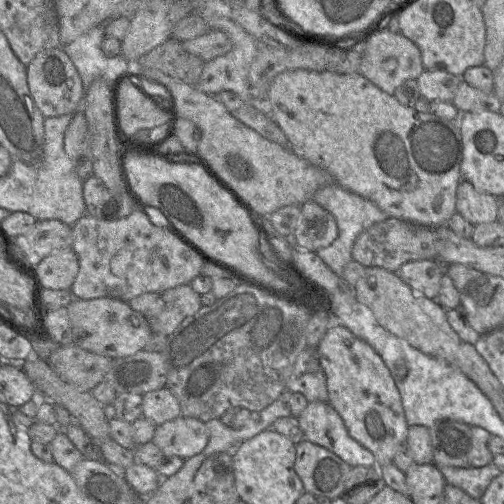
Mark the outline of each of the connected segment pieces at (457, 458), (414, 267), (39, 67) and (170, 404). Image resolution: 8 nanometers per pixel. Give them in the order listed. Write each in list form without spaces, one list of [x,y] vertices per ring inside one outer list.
[[[440,419],[429,427],[433,447],[433,463],[436,466],[477,468],[488,465],[494,455],[488,447],[491,434],[482,427],[454,419]]]
[[[417,260],[406,262],[396,274],[419,295],[437,300],[443,272],[438,260]]]
[[[61,47],[41,51],[26,67],[27,83],[44,118],[74,114],[82,107],[84,86],[80,75]]]
[[[163,387],[143,395],[142,414],[142,417],[159,426],[181,416],[181,407],[170,390]]]

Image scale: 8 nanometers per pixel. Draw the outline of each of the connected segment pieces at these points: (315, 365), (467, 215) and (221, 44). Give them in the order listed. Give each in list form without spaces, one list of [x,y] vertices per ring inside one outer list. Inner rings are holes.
[[[307,347],[298,355],[287,389],[303,394],[308,402],[328,402],[326,376],[320,365],[317,347]]]
[[[462,179],[456,190],[456,212],[473,225],[492,223],[497,220],[498,199],[478,191],[469,181]]]
[[[210,30],[195,39],[182,41],[182,47],[190,54],[208,62],[230,52],[232,41],[221,31]]]

